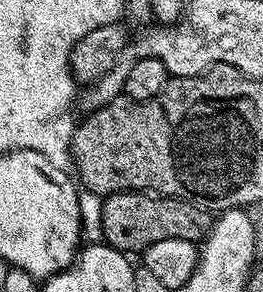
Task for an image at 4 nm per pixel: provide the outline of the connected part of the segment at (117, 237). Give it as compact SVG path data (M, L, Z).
M133 191L107 194L103 202L100 228L103 240L125 255L139 254L154 243L162 243L162 239L199 242L210 225L209 214L201 206L181 197L161 197L147 191Z

